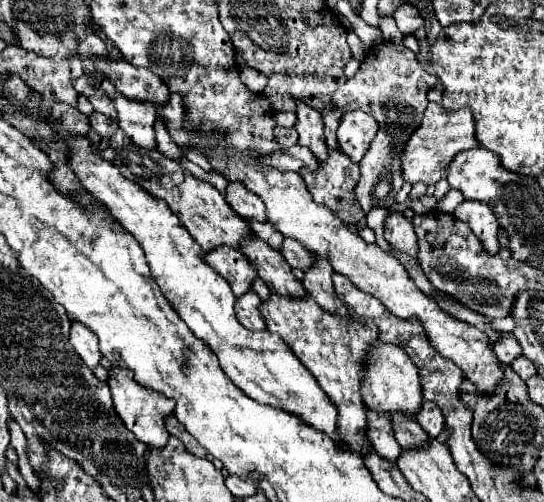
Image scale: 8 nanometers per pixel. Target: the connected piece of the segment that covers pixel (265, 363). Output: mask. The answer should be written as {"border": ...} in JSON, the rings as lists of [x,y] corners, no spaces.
{"border":[[[55,130],[53,136],[67,142],[71,150],[71,168],[81,184],[103,204],[107,204],[107,210],[117,218],[117,222],[121,222],[121,226],[125,226],[139,240],[161,292],[191,332],[217,354],[221,370],[227,378],[249,398],[295,414],[305,424],[331,436],[341,450],[351,450],[345,448],[345,442],[337,436],[337,408],[325,396],[315,376],[309,374],[309,370],[277,334],[251,332],[237,322],[233,310],[235,296],[229,284],[221,280],[221,276],[203,260],[205,252],[199,244],[195,244],[189,232],[181,228],[181,222],[173,216],[173,212],[169,212],[167,204],[149,196],[143,188],[139,188],[139,184],[123,178],[111,162],[97,156],[97,148],[87,138],[65,138]]]}

